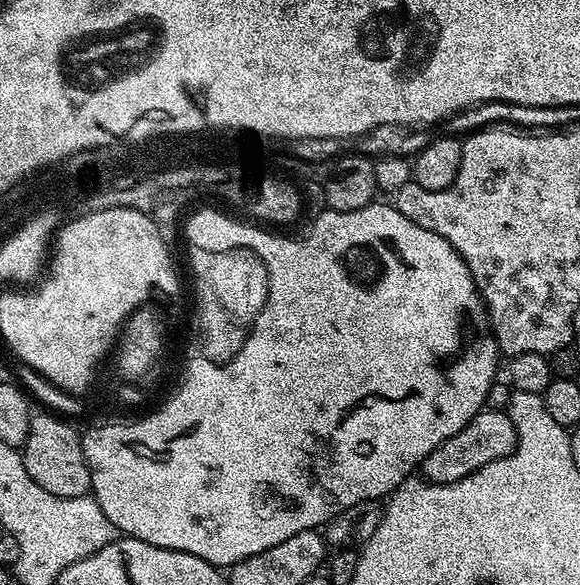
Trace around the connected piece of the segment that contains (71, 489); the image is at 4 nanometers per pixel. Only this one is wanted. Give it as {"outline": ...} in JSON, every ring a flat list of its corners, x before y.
{"outline":[[54,413,31,414,28,437,20,454,28,469,28,477,61,499,80,497,90,491,90,470,82,452,82,435,73,422]]}

